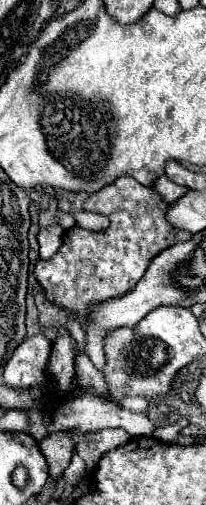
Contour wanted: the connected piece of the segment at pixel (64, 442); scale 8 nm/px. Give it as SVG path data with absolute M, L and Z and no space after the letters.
M57 432L57 434L45 436L39 442L39 448L49 464L49 474L59 478L65 472L65 468L69 466L71 456L73 456L73 440L69 438L69 434Z

